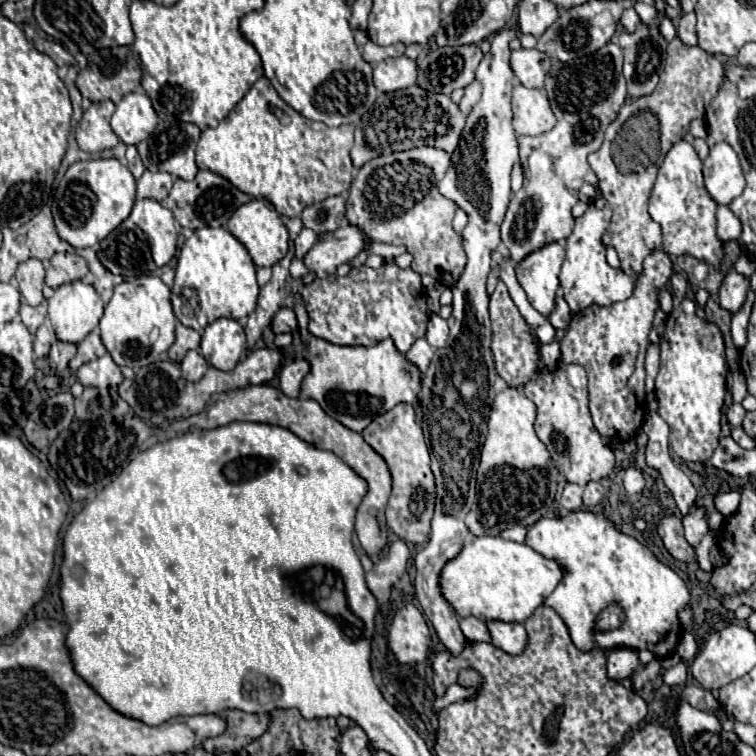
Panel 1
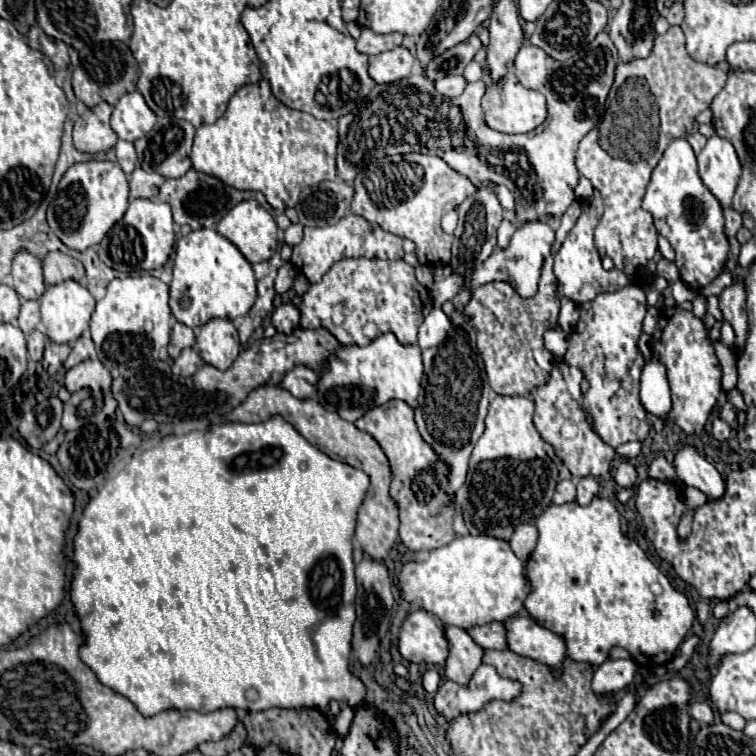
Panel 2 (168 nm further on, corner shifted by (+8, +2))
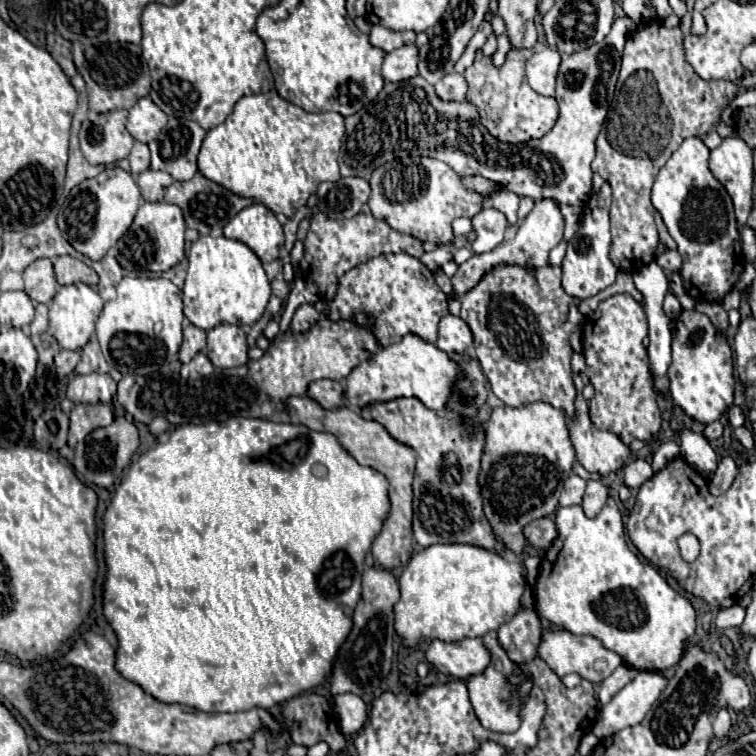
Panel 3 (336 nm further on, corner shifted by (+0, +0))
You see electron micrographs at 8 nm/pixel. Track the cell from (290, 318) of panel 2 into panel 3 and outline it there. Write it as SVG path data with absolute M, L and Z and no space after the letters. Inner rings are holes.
M303 304L295 310L293 320L291 320L291 330L293 332L307 332L319 318L319 312L311 304Z

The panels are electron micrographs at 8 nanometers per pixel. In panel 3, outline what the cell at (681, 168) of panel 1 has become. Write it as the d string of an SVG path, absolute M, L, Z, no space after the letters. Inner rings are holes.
M687 138L659 170L651 202L683 256L683 268L679 274L687 294L697 302L721 302L721 298L735 286L745 260L731 198L713 178L707 160L709 148L701 138Z

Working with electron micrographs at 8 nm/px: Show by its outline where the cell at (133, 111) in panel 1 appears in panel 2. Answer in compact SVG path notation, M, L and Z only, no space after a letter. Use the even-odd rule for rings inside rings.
M139 92L125 94L111 116L111 128L121 140L135 142L137 138L143 138L157 122L157 116L153 110L145 104L143 96Z

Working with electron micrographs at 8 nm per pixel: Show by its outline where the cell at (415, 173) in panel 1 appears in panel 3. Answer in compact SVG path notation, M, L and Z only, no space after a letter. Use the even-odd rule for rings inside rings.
M413 156L409 164L403 164L399 158L395 158L393 162L379 166L371 174L369 186L371 196L367 204L375 218L385 220L397 232L409 234L421 242L433 242L437 246L453 244L453 218L473 218L483 208L485 198L483 194L469 190L463 184L463 178L445 162L423 156Z

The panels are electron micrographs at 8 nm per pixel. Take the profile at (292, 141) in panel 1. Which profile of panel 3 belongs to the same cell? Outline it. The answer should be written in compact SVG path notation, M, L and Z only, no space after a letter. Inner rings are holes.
M269 90L265 94L251 94L243 96L237 104L233 114L219 126L211 128L205 136L205 144L199 152L199 172L221 184L223 188L229 188L231 192L237 192L239 196L249 196L255 200L265 202L273 212L281 212L287 218L295 214L309 196L317 190L319 182L337 182L339 166L337 156L341 148L341 140L345 136L345 120L337 112L325 112L325 114L309 114L301 110L299 106L283 100L275 90Z

